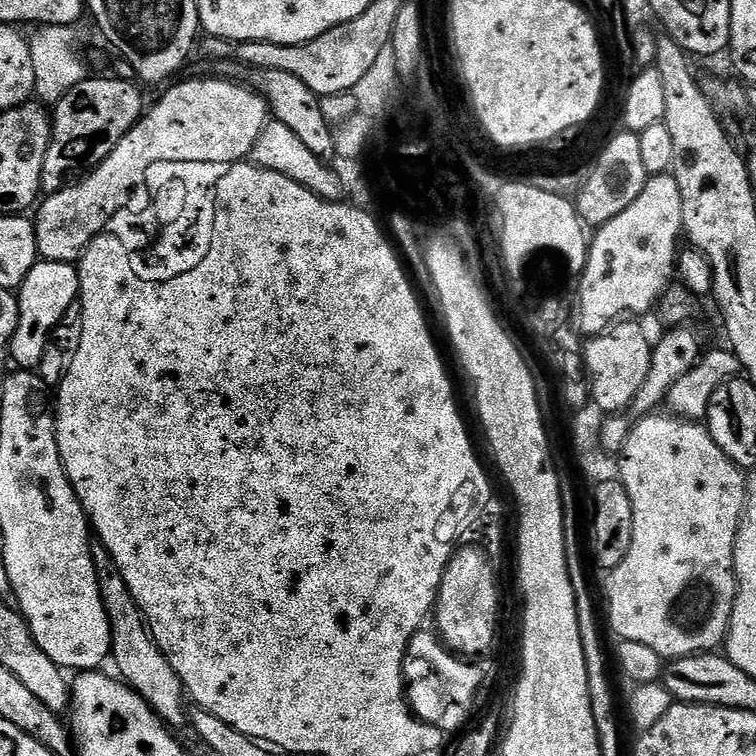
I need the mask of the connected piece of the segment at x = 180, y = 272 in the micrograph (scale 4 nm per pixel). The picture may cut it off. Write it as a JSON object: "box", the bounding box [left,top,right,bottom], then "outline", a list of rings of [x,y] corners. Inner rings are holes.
{"box":[104,162,226,286],"outline":[[[162,162],[158,169],[146,167],[144,169],[145,201],[140,208],[123,208],[118,213],[118,218],[104,229],[111,240],[124,248],[124,260],[128,268],[132,268],[132,276],[136,276],[137,282],[142,282],[142,286],[167,286],[170,282],[181,280],[183,275],[196,273],[196,267],[202,266],[202,261],[208,257],[208,242],[210,238],[215,238],[218,234],[218,202],[220,201],[220,184],[224,184],[226,174],[225,165],[206,162]]]}

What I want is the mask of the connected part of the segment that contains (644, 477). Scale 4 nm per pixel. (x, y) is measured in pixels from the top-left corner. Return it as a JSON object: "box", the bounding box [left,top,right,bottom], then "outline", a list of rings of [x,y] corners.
{"box":[604,414,748,662],"outline":[[[649,414],[639,417],[629,427],[626,442],[618,453],[620,459],[618,479],[628,499],[628,509],[632,512],[632,537],[630,550],[626,550],[626,558],[622,558],[622,562],[618,562],[618,566],[607,573],[608,585],[605,586],[604,592],[608,595],[608,620],[612,623],[613,630],[617,632],[617,637],[620,640],[642,642],[642,646],[650,646],[654,654],[671,662],[683,656],[697,656],[700,652],[719,649],[728,634],[728,623],[736,597],[734,542],[740,529],[740,520],[744,516],[744,501],[748,498],[748,489],[745,473],[729,460],[728,455],[720,449],[718,442],[714,442],[714,438],[703,423],[685,420],[675,414],[660,415]]]}

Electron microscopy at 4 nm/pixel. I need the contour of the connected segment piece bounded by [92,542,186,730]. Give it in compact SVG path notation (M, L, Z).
M96 542L92 546L92 560L96 564L96 577L98 590L102 594L102 606L106 610L106 618L110 622L112 631L111 663L116 663L115 671L119 679L128 687L133 688L140 697L147 702L155 712L156 717L164 721L169 729L185 727L186 712L184 716L184 700L186 693L184 684L178 674L170 666L170 662L160 652L160 648L152 640L152 634L140 613L140 607L134 602L130 594L130 586L126 586L126 578L118 570L106 546Z

